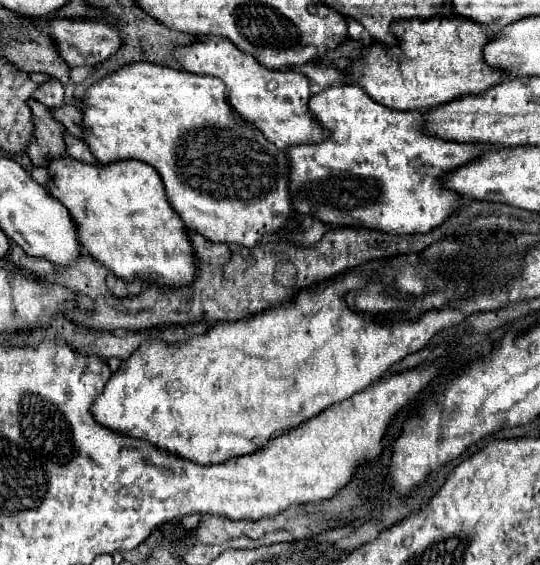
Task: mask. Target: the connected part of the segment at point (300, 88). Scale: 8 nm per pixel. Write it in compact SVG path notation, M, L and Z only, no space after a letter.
M199 36L193 44L177 46L173 58L187 70L195 74L207 74L221 78L225 84L225 96L229 96L231 108L251 122L255 128L267 136L279 150L285 150L293 144L311 144L321 142L329 134L315 124L309 116L307 102L311 98L309 80L293 70L269 70L261 66L251 54L241 52L229 40L219 36Z

